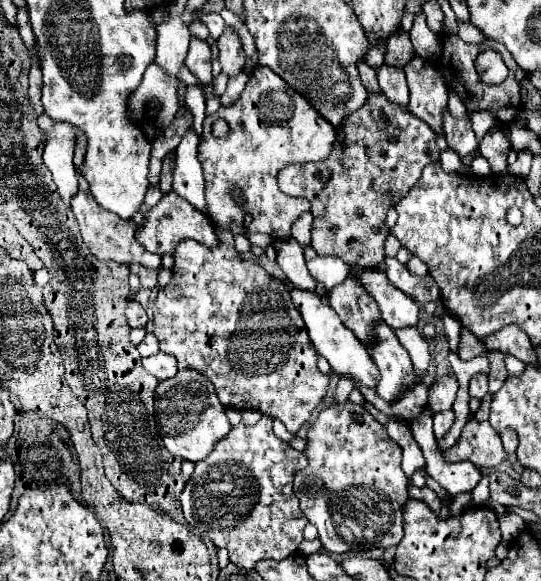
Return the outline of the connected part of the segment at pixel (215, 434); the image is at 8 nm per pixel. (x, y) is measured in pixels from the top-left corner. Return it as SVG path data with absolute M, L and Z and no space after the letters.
M194 368L178 370L174 378L160 382L154 400L156 400L156 428L164 440L166 450L172 456L180 456L190 462L204 460L212 452L214 442L226 436L232 428L226 416L226 408L220 404L212 382Z

